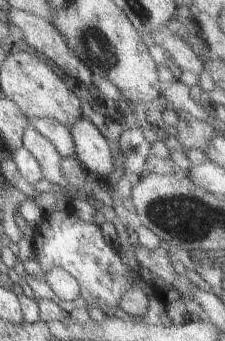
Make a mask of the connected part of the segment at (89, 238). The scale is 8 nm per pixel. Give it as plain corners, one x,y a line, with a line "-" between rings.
66,210
44,213
42,224
33,229
31,247
40,274
45,275
52,268
62,268
64,272
68,272
76,280
79,292
74,300
59,300
52,294
48,283
44,282
40,276
32,276
32,274
26,273
20,280
29,295
36,297
36,299
51,300
68,313
74,308
86,309
87,306
91,306
101,310
104,316
122,318
125,315
120,308
119,300
132,280
126,274
122,260
110,247
110,244
104,242
99,226
94,222
82,221
74,213

